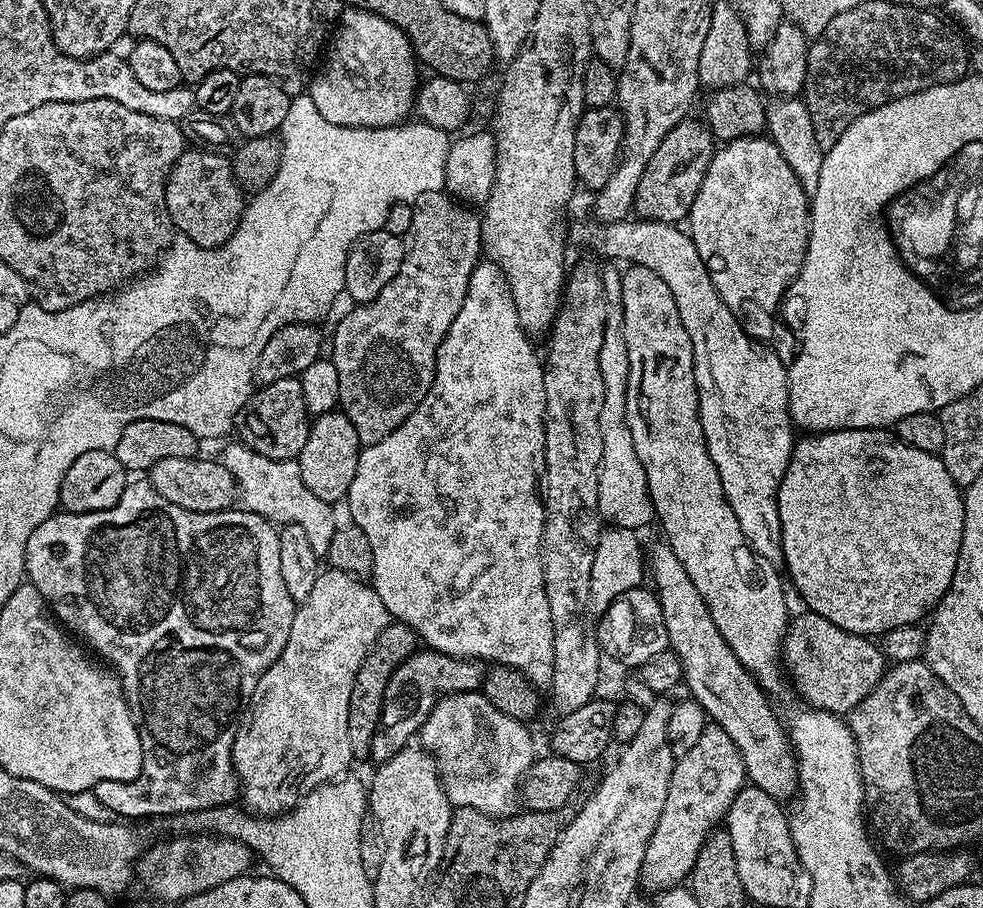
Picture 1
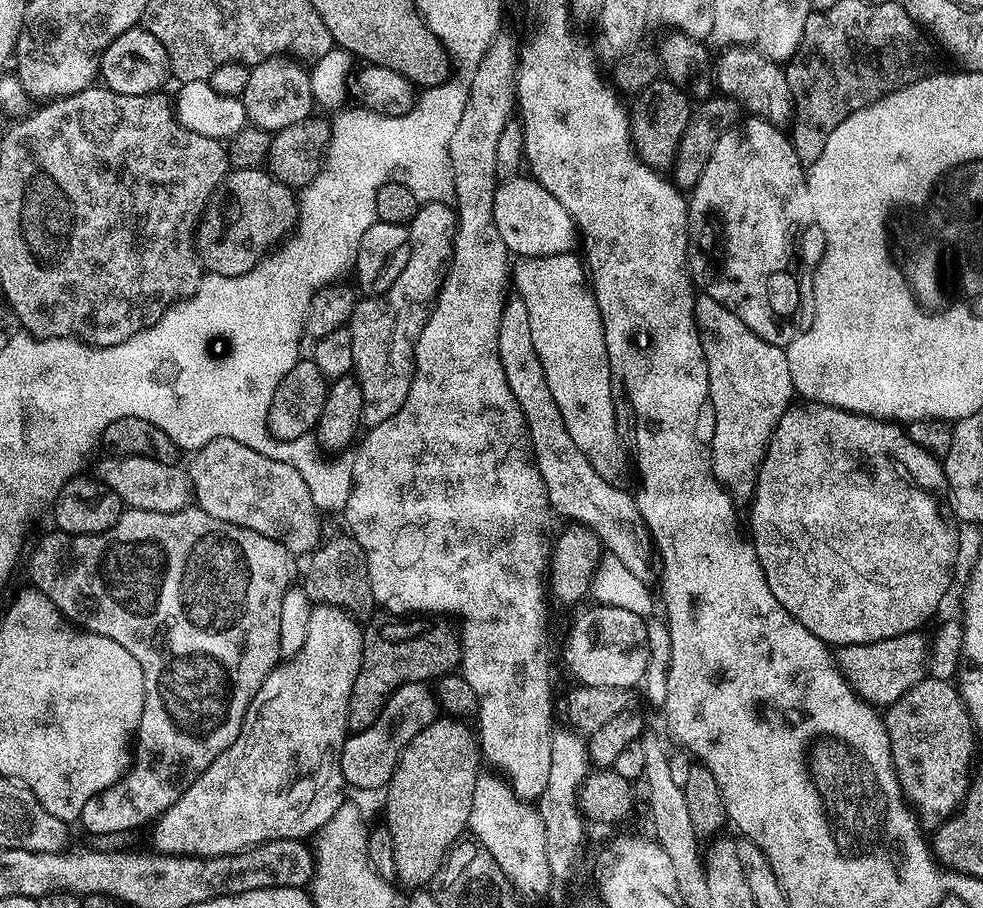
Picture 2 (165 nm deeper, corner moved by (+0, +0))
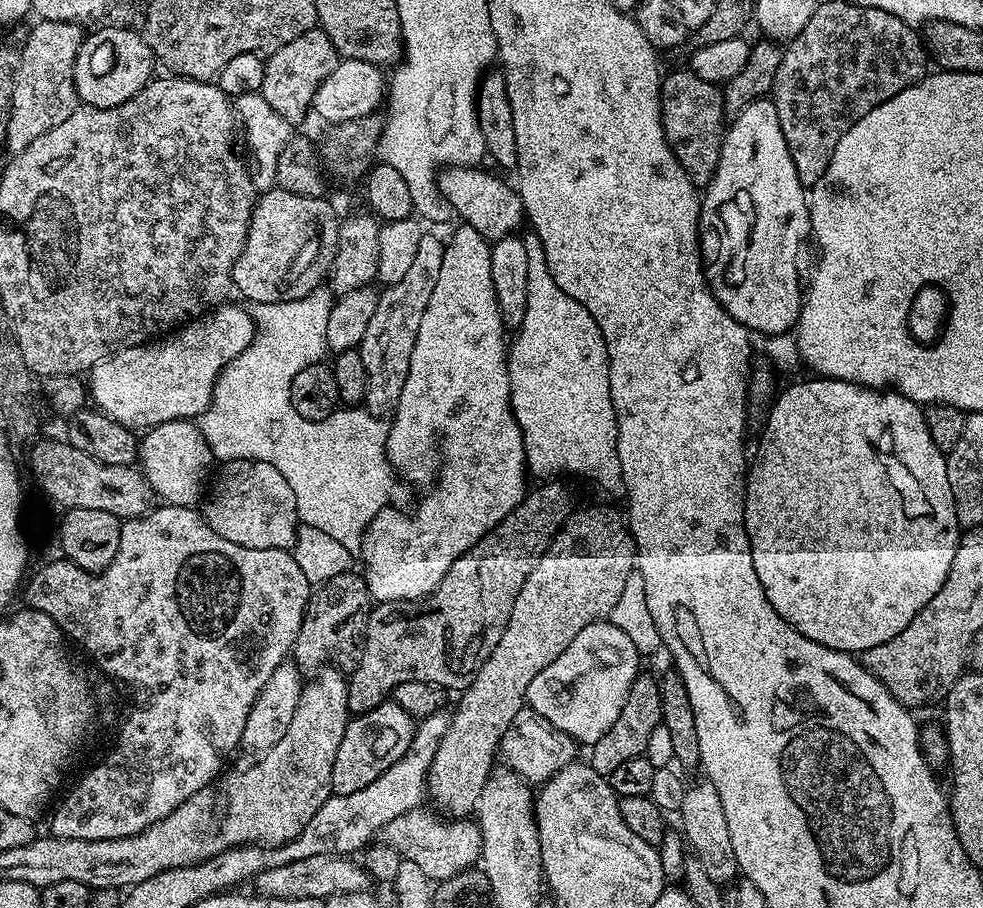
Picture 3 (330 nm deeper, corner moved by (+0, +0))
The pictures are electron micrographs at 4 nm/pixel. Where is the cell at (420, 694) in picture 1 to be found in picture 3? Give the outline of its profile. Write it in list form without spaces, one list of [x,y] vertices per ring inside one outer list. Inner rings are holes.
[[[395,702],[379,704],[374,710],[353,715],[346,726],[346,734],[342,734],[342,746],[338,746],[338,758],[334,758],[332,767],[332,790],[335,795],[345,796],[354,794],[357,790],[363,790],[370,786],[410,746],[412,736],[416,733],[417,721],[413,720],[402,706]]]

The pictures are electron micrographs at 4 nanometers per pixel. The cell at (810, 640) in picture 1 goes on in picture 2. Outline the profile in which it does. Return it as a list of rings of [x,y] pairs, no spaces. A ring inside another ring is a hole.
[[[919,631],[907,632],[882,642],[845,644],[834,652],[836,667],[844,681],[870,705],[887,706],[906,694],[926,672],[926,640]]]

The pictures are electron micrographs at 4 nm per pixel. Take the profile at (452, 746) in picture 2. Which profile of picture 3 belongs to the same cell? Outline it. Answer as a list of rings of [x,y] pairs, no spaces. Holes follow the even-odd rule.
[[[577,507],[557,530],[552,545],[545,550],[543,558],[537,560],[534,570],[530,570],[522,590],[518,590],[514,610],[510,610],[510,622],[506,622],[506,630],[502,630],[502,638],[498,638],[498,646],[494,646],[494,650],[490,650],[490,658],[482,662],[478,678],[459,693],[456,713],[451,713],[446,734],[442,742],[438,742],[438,754],[434,754],[434,762],[428,771],[427,795],[445,817],[468,818],[475,813],[476,803],[494,771],[492,759],[497,759],[500,739],[514,722],[514,714],[526,706],[530,682],[534,682],[541,670],[550,666],[550,662],[554,662],[554,658],[558,658],[558,654],[562,654],[562,650],[566,650],[566,646],[570,646],[570,642],[574,642],[586,626],[611,617],[635,562],[636,543],[632,541],[625,517],[621,513],[619,516],[612,508]]]

